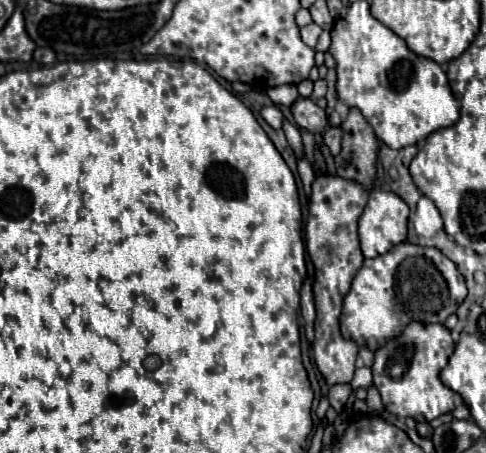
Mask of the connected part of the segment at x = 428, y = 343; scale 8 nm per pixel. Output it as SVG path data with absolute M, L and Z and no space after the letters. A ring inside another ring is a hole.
M410 322L398 338L376 352L372 374L374 386L382 396L384 408L398 418L414 418L416 422L432 422L434 418L454 410L454 392L440 382L440 370L448 364L454 352L450 330L442 324L420 324Z

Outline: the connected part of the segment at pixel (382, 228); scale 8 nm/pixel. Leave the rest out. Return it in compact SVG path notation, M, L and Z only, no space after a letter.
M372 190L358 220L360 248L364 258L386 254L392 246L406 240L408 206L394 192Z

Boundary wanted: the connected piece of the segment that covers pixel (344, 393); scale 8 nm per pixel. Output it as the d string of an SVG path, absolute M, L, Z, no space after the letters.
M338 384L338 386L332 386L332 388L330 388L330 396L328 396L330 406L332 406L336 412L342 412L342 406L346 404L350 392L352 392L350 384Z

